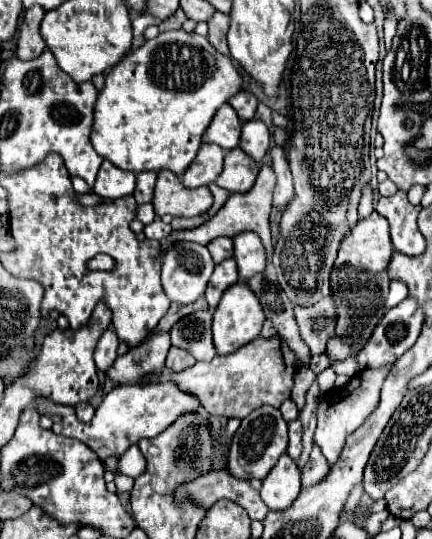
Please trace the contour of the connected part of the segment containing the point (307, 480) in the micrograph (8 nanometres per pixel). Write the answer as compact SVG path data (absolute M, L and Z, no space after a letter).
M313 443L309 461L307 461L307 465L303 467L303 477L301 477L301 479L303 479L303 487L319 483L319 481L327 475L327 469L329 469L329 465L327 465L327 461L325 461L321 449Z

